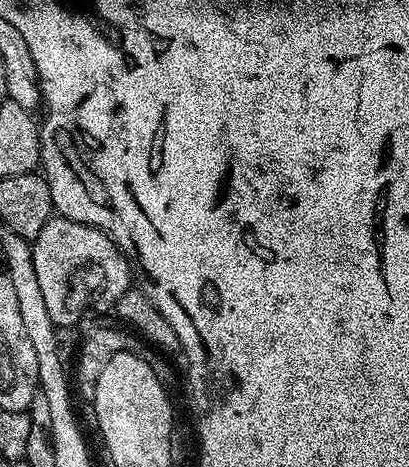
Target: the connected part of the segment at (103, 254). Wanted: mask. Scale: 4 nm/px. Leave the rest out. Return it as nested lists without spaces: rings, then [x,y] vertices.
[[[52,216],[31,242],[31,255],[41,296],[45,296],[45,308],[49,308],[49,316],[59,328],[73,325],[79,314],[85,313],[90,306],[95,310],[114,307],[117,299],[133,286],[131,266],[127,263],[128,255],[119,249],[119,245],[105,231],[95,226],[86,226],[62,216]]]

